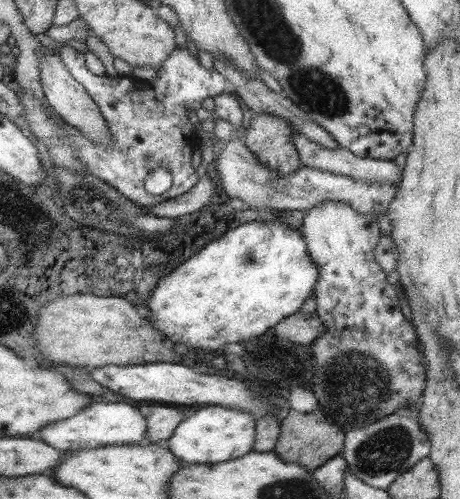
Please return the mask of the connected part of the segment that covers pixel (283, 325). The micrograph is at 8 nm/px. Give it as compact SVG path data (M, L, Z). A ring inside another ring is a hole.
M310 295L295 315L281 320L272 330L280 340L293 345L310 346L323 332L323 325L315 315L315 298Z

